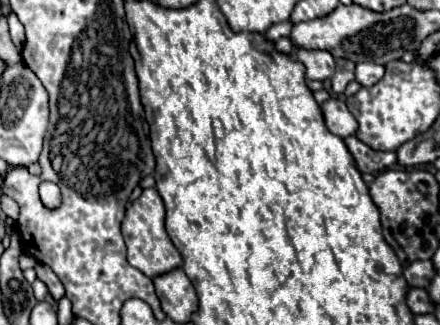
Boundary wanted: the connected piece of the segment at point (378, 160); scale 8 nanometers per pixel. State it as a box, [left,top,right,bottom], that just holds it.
[345,136,395,174]

